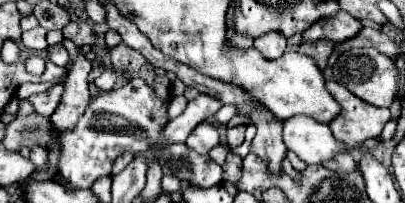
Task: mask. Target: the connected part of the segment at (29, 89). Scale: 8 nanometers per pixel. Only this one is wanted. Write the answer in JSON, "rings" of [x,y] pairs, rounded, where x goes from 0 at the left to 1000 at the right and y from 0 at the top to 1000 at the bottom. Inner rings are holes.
{"rings":[[[158,360],[158,379],[143,389],[143,399],[59,409],[40,443],[40,478],[44,478],[44,488],[69,488],[77,468],[114,448],[123,429],[138,419],[138,409],[158,409],[158,389],[163,389],[163,360]]]}

